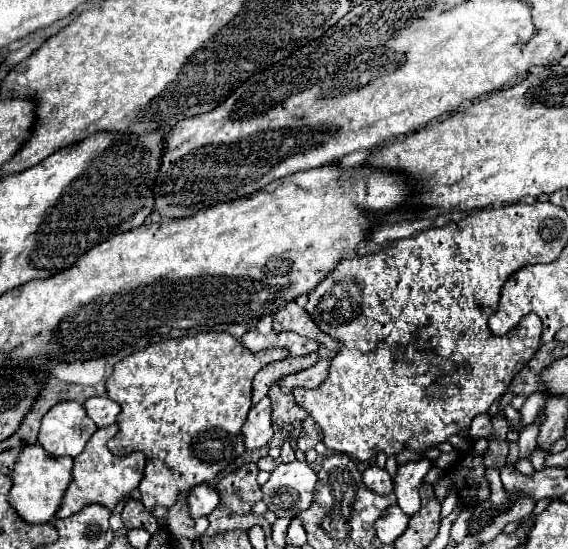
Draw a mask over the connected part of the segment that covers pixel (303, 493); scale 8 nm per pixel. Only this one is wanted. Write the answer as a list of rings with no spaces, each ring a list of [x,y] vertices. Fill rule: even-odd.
[[[307,461],[281,463],[271,473],[269,481],[261,487],[263,501],[269,507],[269,511],[273,511],[277,517],[295,517],[297,511],[307,509],[307,505],[311,503],[311,497],[313,497],[313,491],[315,491],[315,483],[317,483],[317,475],[309,467]]]

